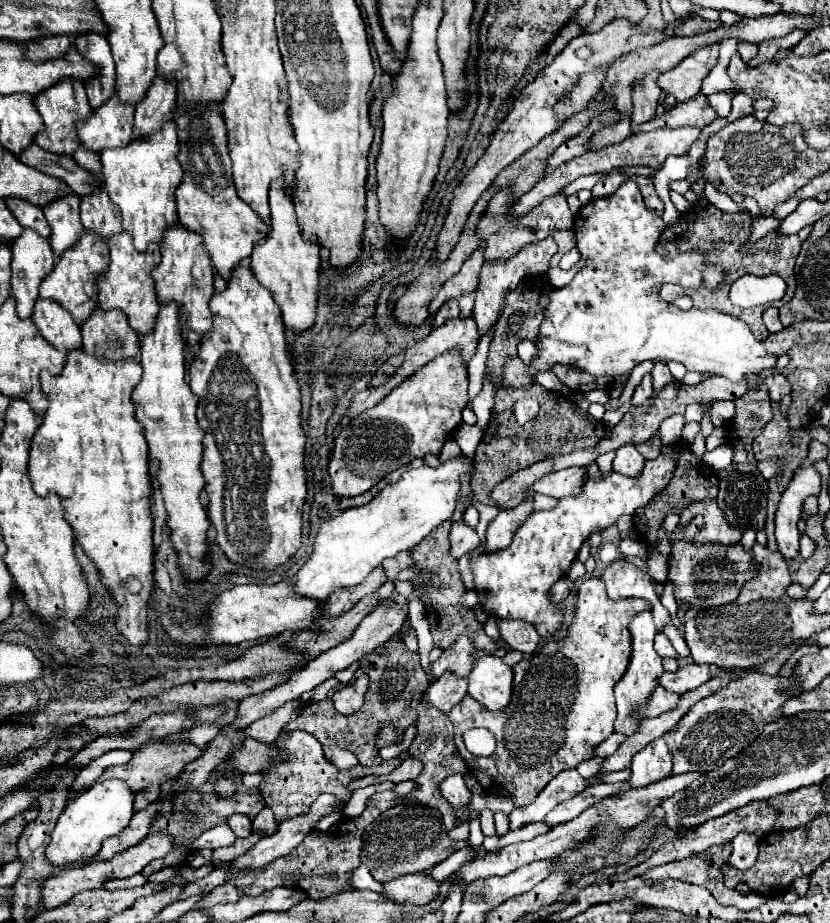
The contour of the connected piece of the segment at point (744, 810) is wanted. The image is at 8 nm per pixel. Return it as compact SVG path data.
M750 802L748 806L742 806L740 810L732 810L720 818L712 818L704 824L700 824L698 828L690 830L684 838L676 838L674 842L666 842L648 862L632 868L630 872L626 874L620 874L620 876L612 876L610 880L624 880L624 878L636 878L640 874L644 874L648 868L654 868L654 866L660 866L660 864L666 864L666 862L674 862L674 860L682 860L682 858L688 858L692 854L698 854L700 850L708 850L710 846L714 844L724 844L724 842L732 842L736 834L740 832L750 832L750 834L756 834L756 836L762 836L766 832L770 832L776 824L776 818L778 818L778 810L774 806L770 806L768 802Z

